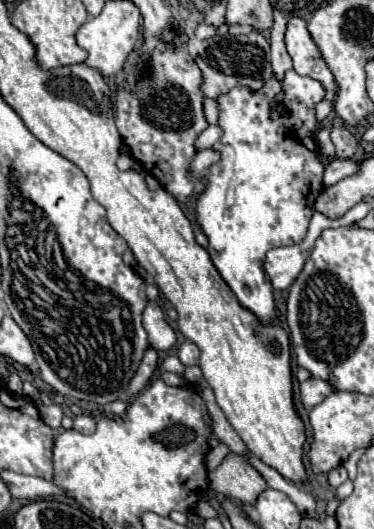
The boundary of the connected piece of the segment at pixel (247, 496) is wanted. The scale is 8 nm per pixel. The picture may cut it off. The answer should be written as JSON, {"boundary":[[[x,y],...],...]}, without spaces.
{"boundary":[[[229,453],[215,471],[209,471],[209,487],[243,507],[255,505],[257,495],[267,489],[263,477],[233,453]]]}

